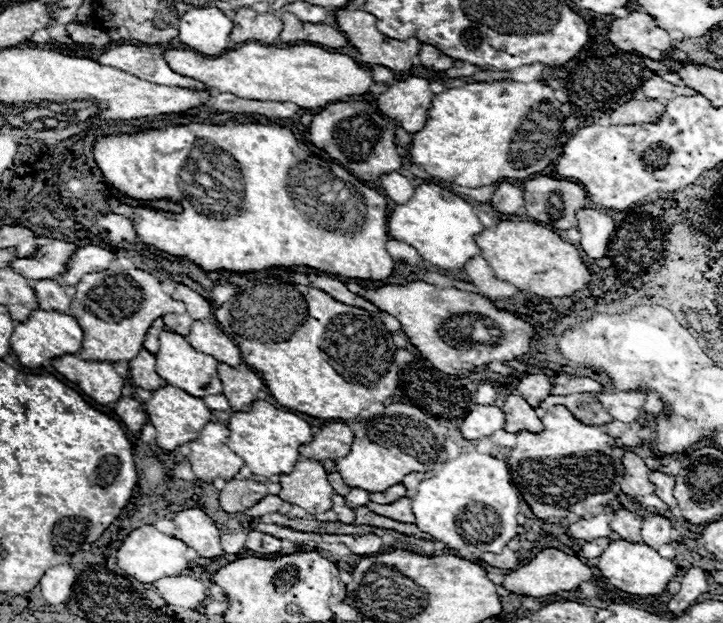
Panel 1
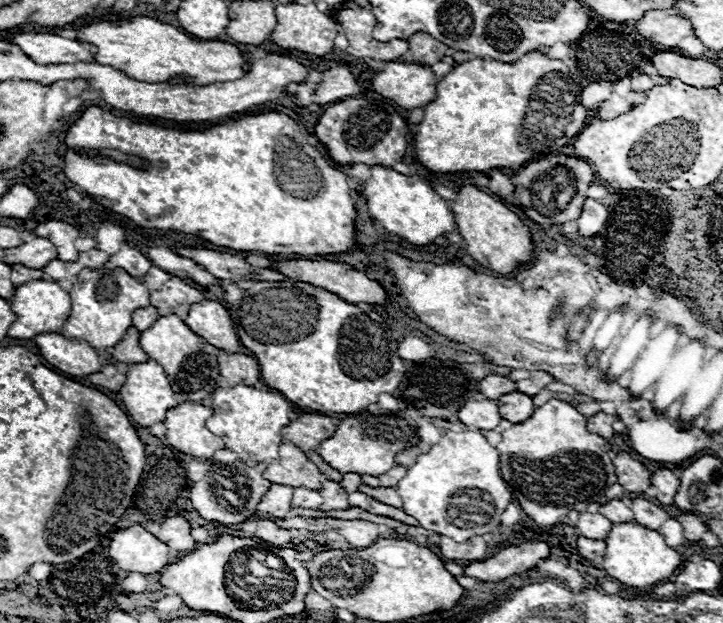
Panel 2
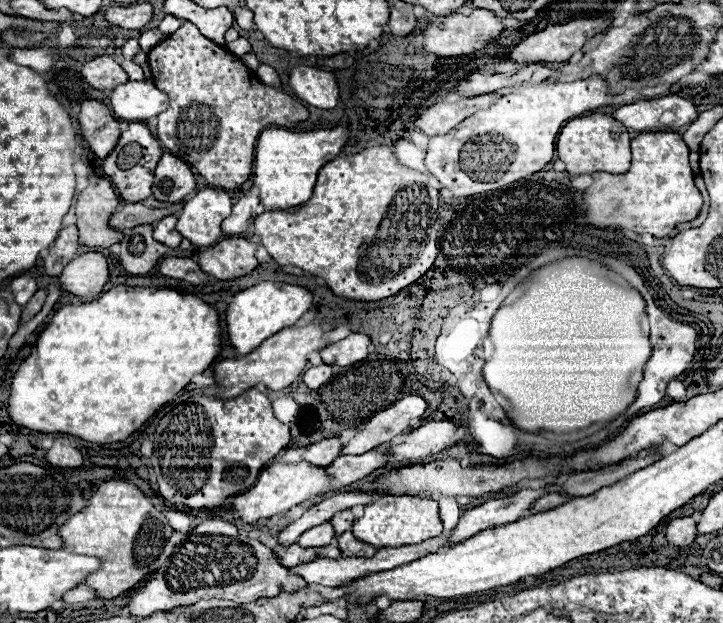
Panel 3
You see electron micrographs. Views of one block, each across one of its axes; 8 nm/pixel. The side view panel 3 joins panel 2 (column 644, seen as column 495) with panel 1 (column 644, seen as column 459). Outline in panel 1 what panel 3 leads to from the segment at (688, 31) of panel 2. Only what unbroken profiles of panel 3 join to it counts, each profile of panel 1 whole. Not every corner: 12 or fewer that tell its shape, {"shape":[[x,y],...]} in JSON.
{"shape":[[644,12],[610,24],[608,40],[648,56],[666,50],[672,38]]}

